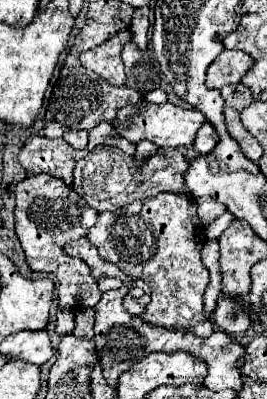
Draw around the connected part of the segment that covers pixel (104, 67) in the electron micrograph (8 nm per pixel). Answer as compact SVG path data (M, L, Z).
M128 30L116 32L110 40L106 40L106 44L82 52L80 54L82 66L88 70L94 70L106 82L110 82L114 86L122 86L126 82L126 74L124 74L124 64L122 64L120 52L122 52L122 46L130 38L132 36Z

